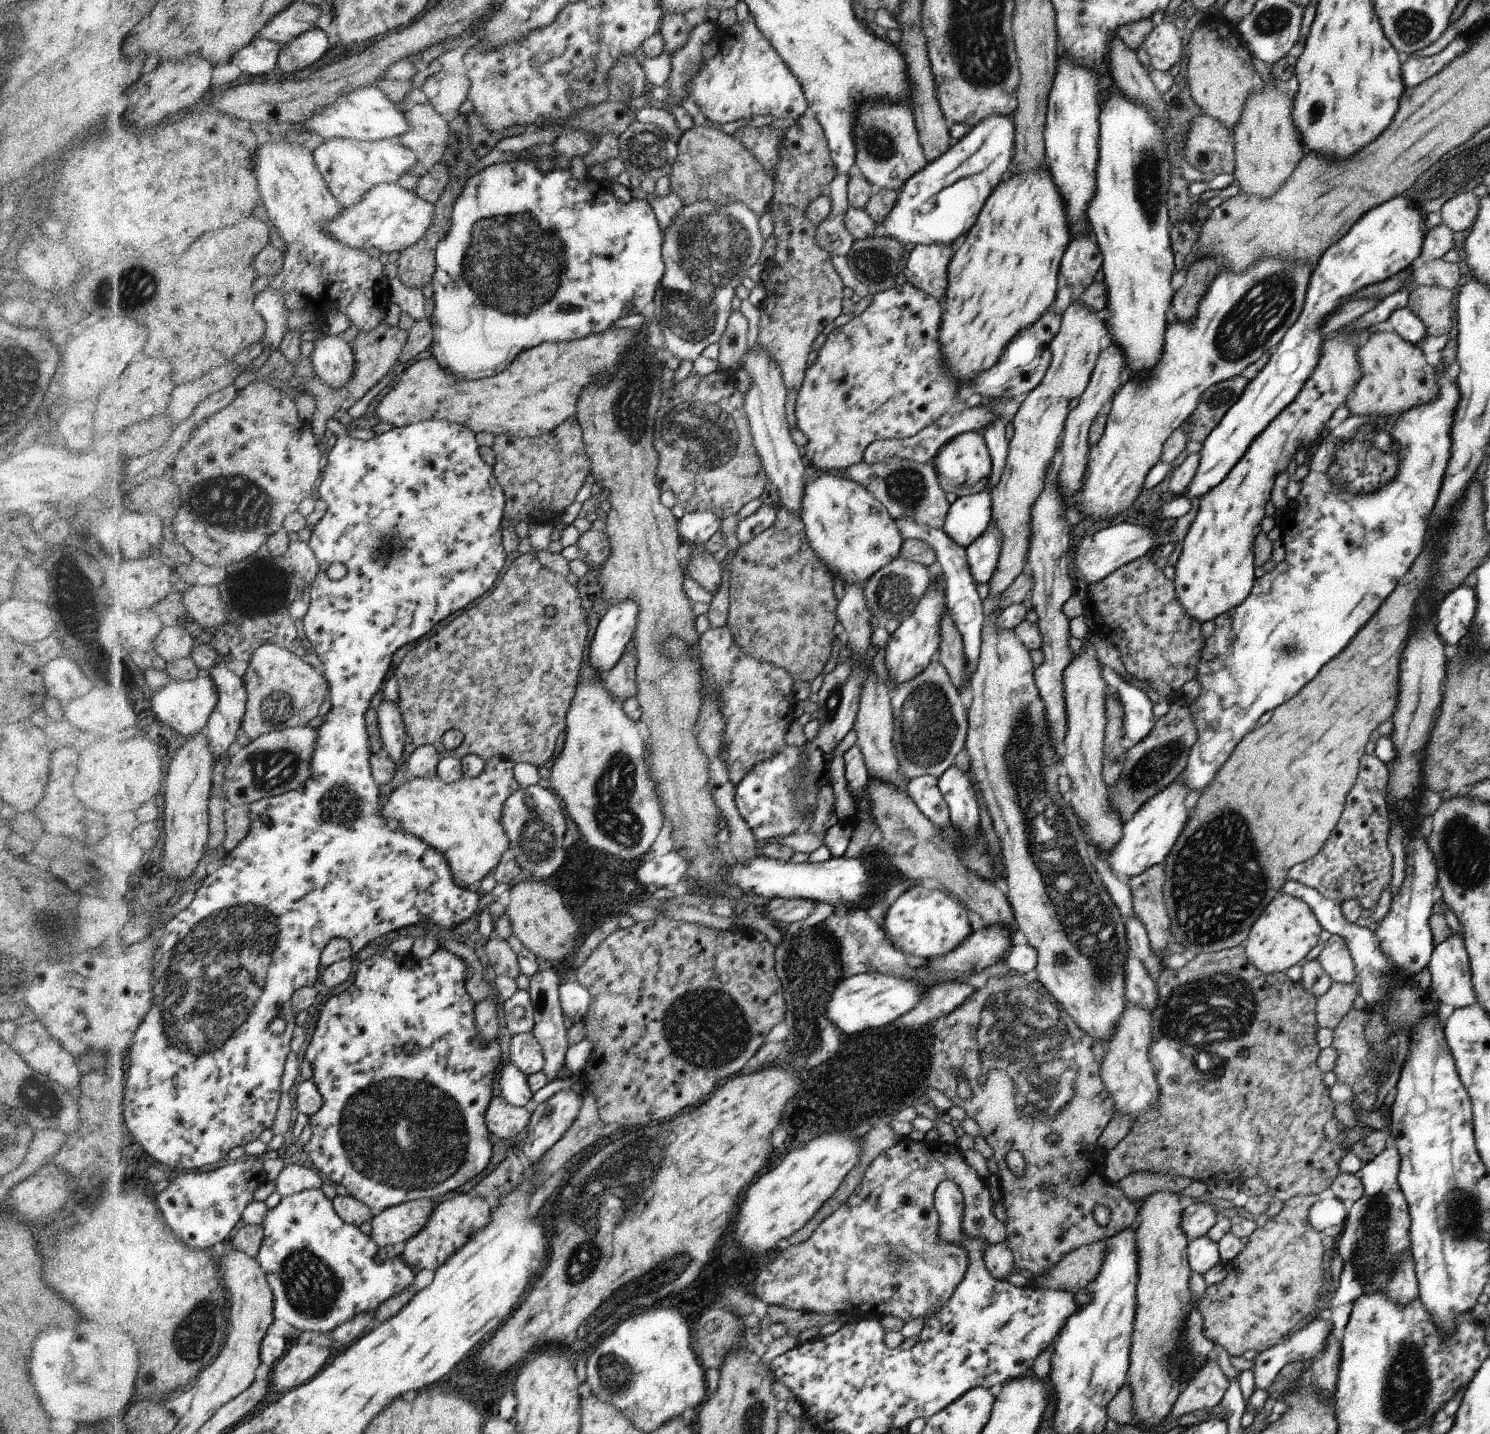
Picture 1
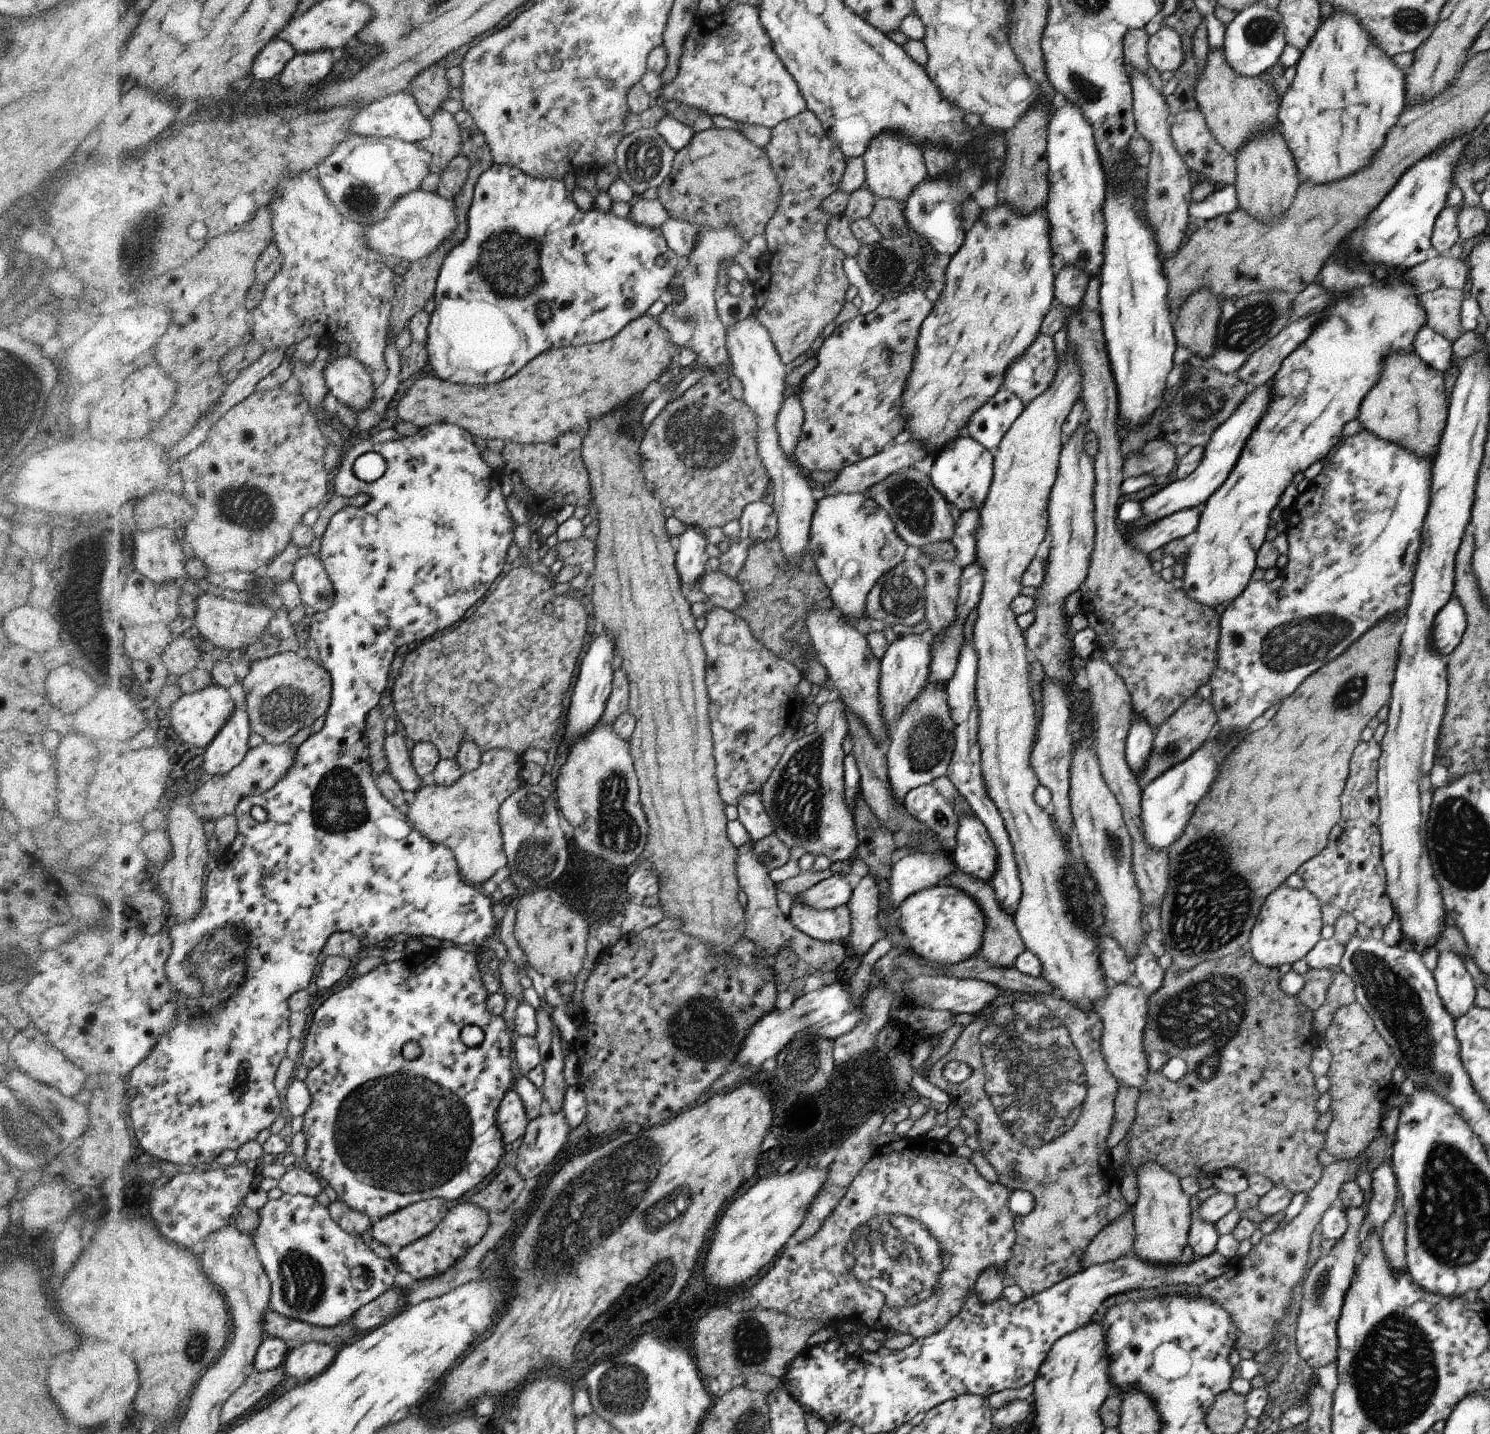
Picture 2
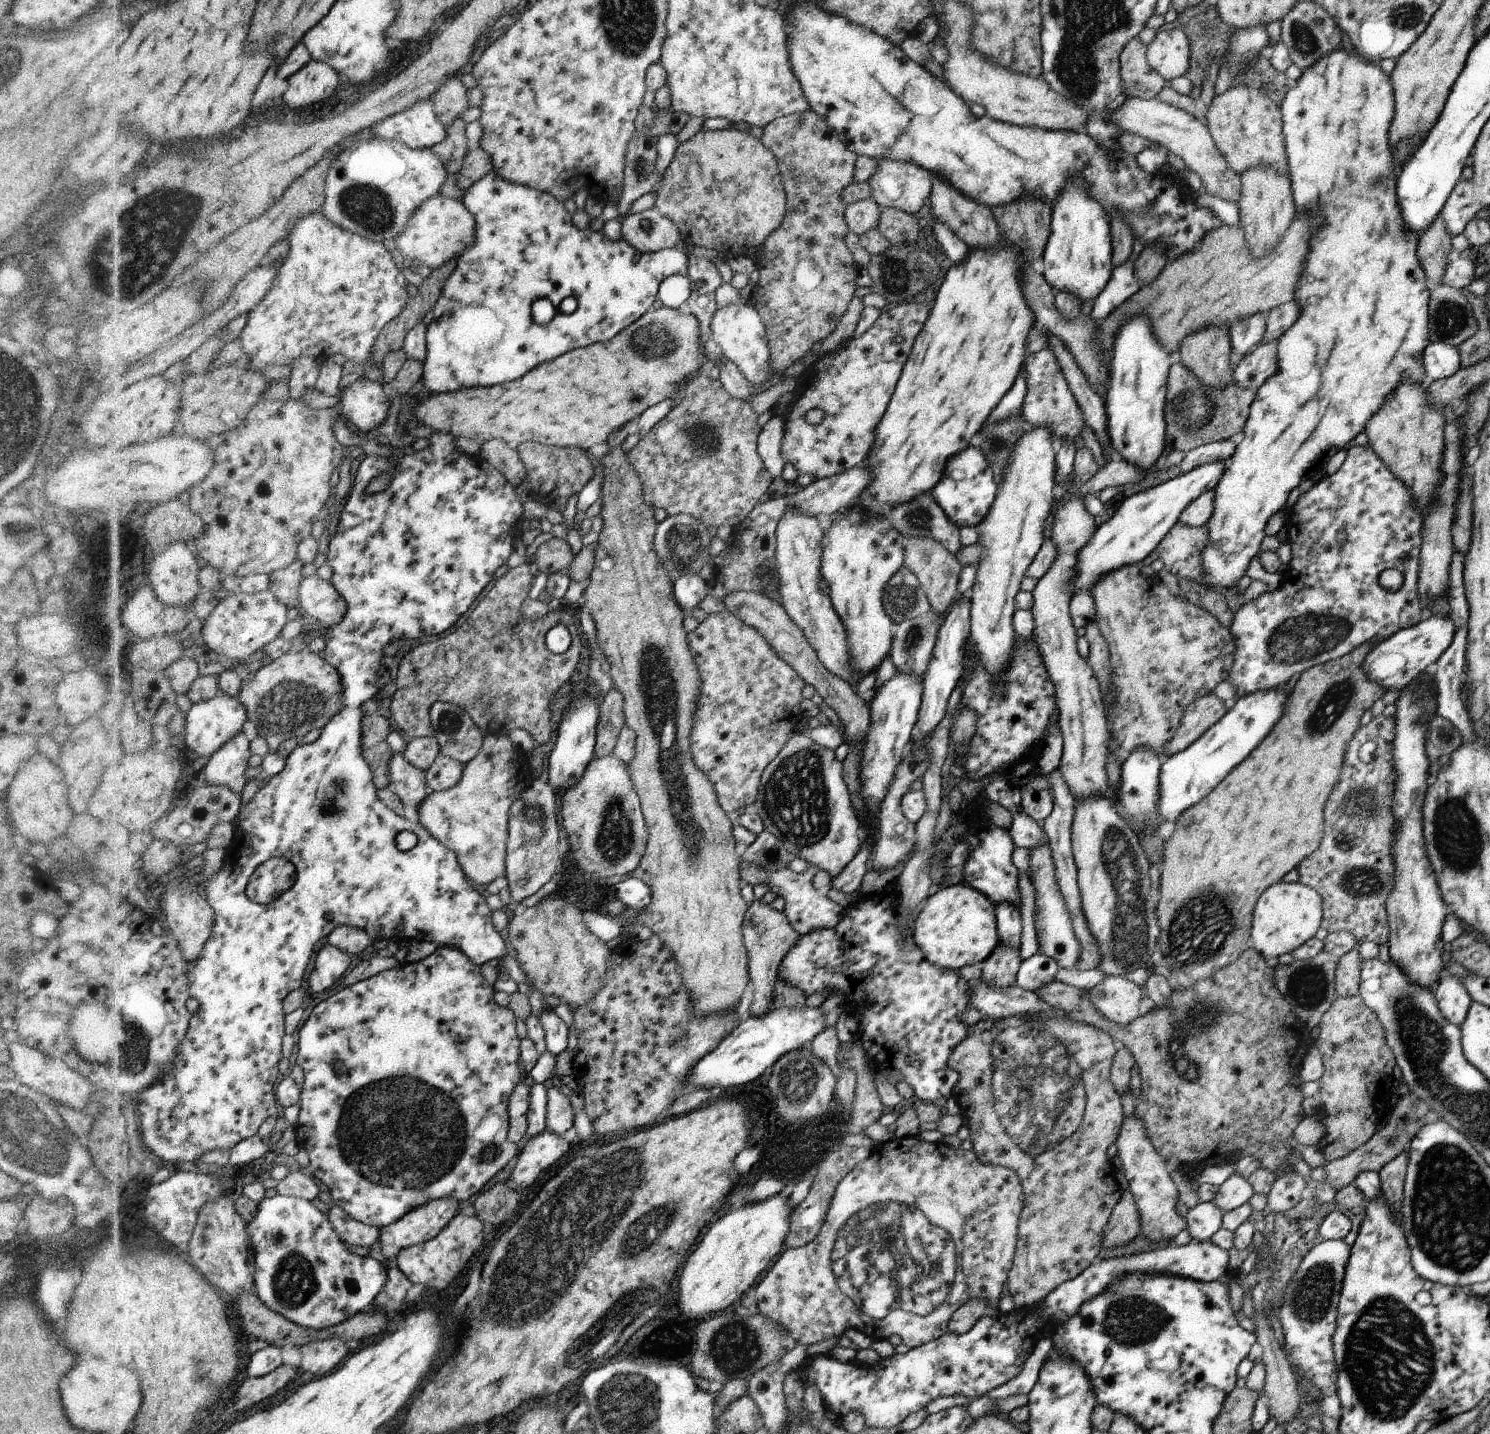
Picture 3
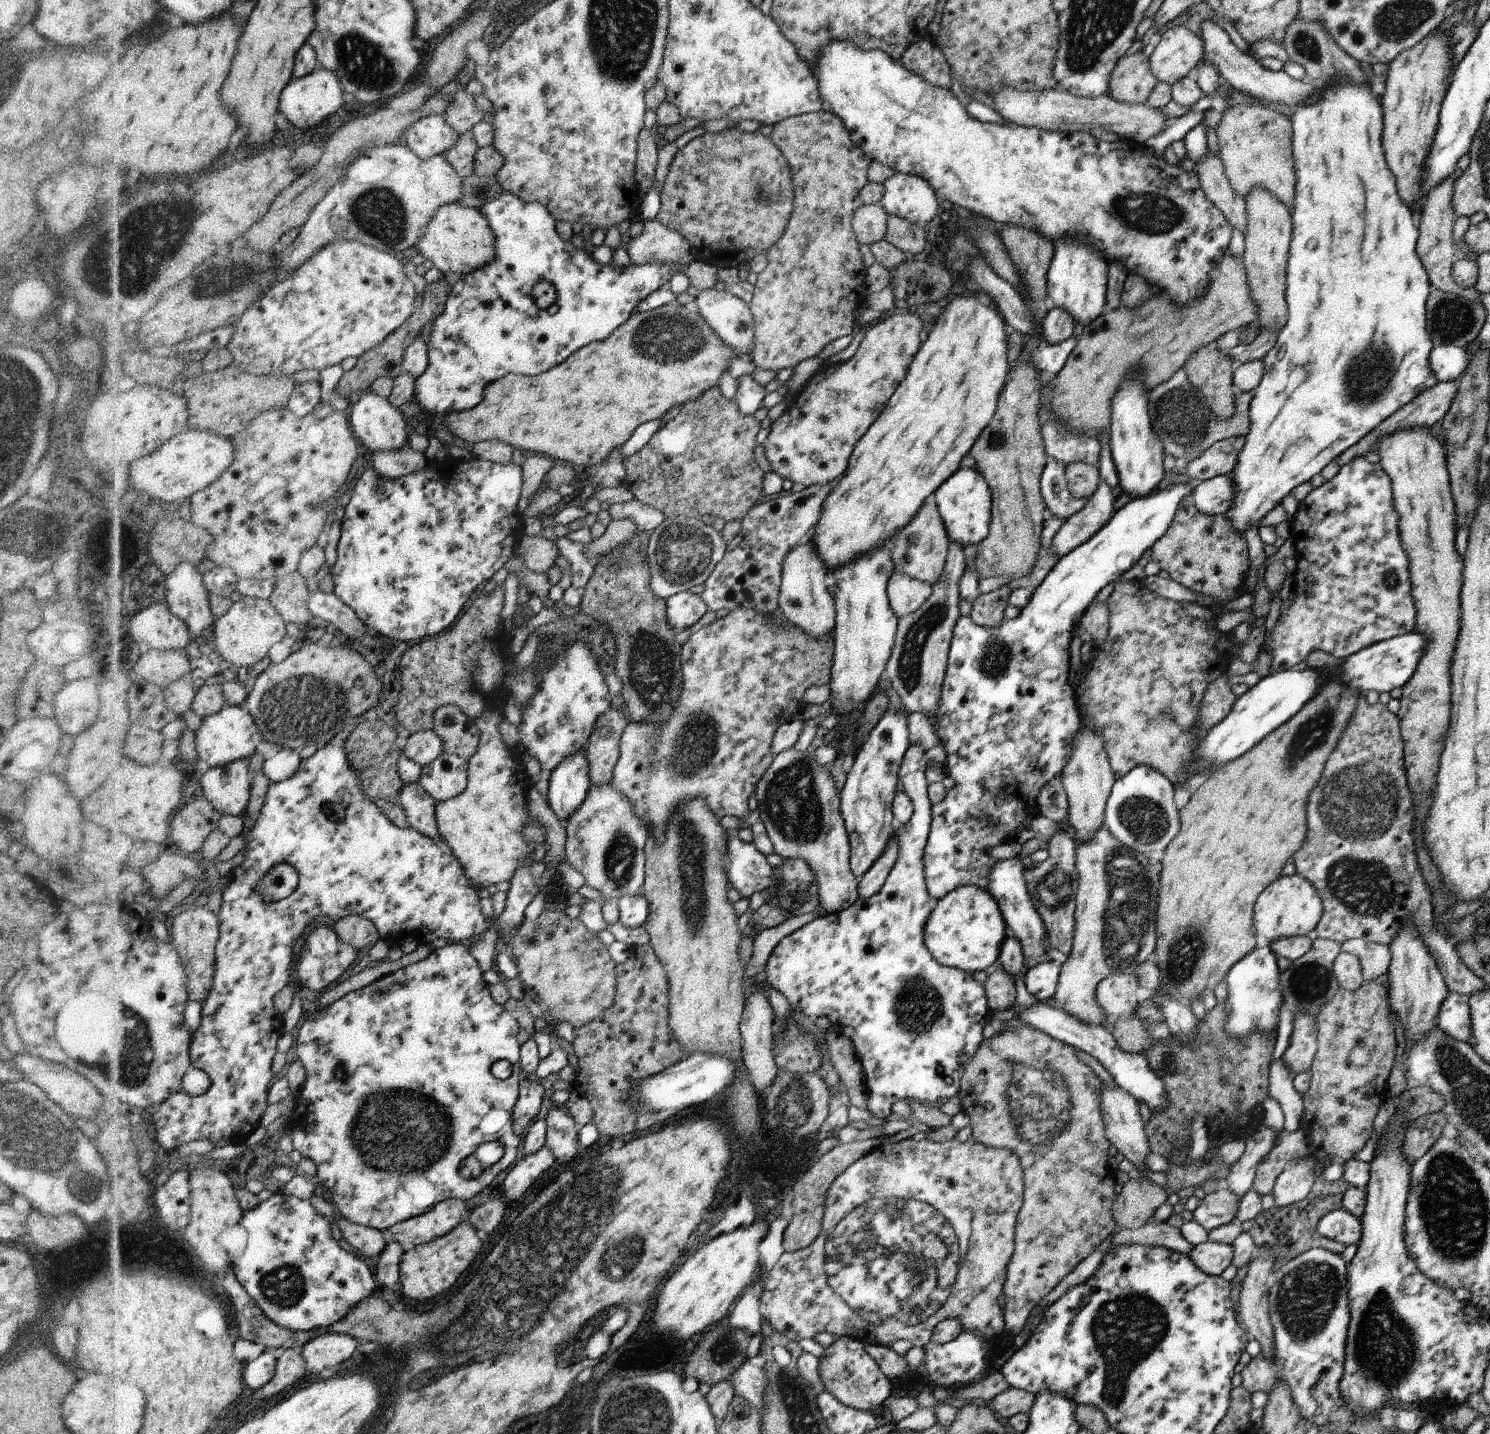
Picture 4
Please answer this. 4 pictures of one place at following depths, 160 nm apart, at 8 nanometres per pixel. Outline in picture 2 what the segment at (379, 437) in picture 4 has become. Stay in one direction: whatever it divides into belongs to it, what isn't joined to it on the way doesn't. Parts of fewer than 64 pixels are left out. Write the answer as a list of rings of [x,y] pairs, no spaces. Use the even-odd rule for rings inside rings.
[[[351,354],[326,367],[324,374],[327,383],[340,405],[344,404],[360,412],[370,408],[368,402],[372,402],[374,398],[374,388],[366,367]]]

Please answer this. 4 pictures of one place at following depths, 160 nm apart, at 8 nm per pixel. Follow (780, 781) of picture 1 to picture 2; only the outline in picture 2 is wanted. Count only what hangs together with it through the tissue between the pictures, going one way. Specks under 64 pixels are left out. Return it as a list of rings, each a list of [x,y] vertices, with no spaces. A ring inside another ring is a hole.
[[[760,792],[746,795],[737,804],[738,820],[748,831],[751,840],[757,841],[773,832],[773,821],[759,796]]]

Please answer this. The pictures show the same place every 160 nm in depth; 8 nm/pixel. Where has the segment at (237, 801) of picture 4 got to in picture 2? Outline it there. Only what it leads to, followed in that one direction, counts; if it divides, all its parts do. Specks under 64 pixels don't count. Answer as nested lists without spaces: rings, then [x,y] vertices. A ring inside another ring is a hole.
[[[237,708],[232,719],[204,755],[205,776],[228,775],[245,762],[254,732],[249,709]]]

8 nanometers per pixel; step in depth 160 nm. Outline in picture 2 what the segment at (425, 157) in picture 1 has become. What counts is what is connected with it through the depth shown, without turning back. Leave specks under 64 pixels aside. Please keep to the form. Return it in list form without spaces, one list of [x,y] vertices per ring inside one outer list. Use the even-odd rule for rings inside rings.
[[[438,109],[431,117],[433,134],[422,139],[418,144],[433,156],[434,162],[440,164],[440,170],[461,154],[463,140],[460,140],[460,126],[454,116],[444,109]]]

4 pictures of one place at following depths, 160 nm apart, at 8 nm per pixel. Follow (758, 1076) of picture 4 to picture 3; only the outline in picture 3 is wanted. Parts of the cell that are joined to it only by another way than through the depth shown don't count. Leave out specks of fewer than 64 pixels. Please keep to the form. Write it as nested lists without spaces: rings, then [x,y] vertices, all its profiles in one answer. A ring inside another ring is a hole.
[[[753,901],[745,918],[745,945],[749,949],[750,982],[754,987],[752,1002],[749,1006],[752,1017],[761,1017],[771,1011],[775,984],[779,978],[779,966],[784,955],[797,943],[799,934],[792,928],[783,911],[774,910],[769,904]]]

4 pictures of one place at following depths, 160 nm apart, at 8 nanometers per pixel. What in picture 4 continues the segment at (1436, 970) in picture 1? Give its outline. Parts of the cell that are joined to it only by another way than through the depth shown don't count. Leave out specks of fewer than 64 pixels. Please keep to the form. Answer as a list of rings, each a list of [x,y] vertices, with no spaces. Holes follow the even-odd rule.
[[[1449,993],[1438,1010],[1437,1026],[1456,1040],[1468,1043],[1472,1036],[1470,998],[1464,994]]]

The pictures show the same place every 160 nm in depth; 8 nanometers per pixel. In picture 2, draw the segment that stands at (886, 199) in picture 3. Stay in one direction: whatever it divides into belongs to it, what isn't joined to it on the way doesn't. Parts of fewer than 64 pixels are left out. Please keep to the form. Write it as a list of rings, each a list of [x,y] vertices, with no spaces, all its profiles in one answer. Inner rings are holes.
[[[895,133],[878,135],[863,155],[865,162],[865,186],[877,199],[894,199],[904,204],[920,182],[927,179],[922,148],[910,143],[906,137]]]

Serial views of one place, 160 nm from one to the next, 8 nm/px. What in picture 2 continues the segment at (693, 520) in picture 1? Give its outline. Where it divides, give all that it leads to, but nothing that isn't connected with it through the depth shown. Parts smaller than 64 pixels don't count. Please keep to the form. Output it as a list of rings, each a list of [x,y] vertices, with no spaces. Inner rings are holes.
[[[692,526],[675,540],[675,565],[684,587],[698,586],[699,580],[706,574],[708,543],[704,531]]]

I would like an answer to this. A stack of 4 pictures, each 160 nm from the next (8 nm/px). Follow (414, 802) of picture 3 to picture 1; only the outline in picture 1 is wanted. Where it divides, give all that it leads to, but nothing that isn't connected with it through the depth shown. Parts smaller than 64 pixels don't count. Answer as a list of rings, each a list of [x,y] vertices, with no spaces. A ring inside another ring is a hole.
[[[384,697],[376,714],[383,749],[394,762],[400,762],[406,744],[406,732],[399,705]]]

